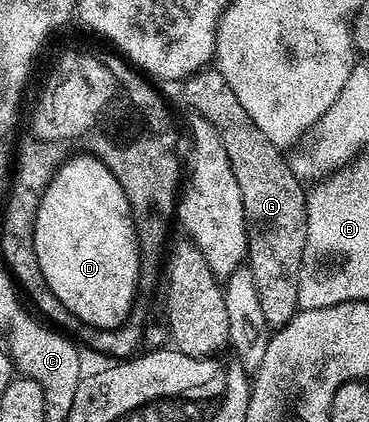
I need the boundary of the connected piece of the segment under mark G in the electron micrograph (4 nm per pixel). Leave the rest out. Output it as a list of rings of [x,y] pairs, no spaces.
[[[203,69],[189,75],[181,84],[182,95],[191,108],[191,112],[203,115],[220,133],[220,141],[224,145],[224,153],[228,153],[228,161],[232,165],[232,173],[236,173],[236,185],[240,185],[240,197],[244,201],[244,221],[246,222],[246,263],[252,273],[252,281],[256,281],[256,297],[260,297],[260,309],[264,312],[264,321],[268,321],[271,329],[277,329],[299,311],[298,282],[302,272],[302,259],[306,256],[306,238],[308,237],[308,217],[306,216],[307,188],[302,188],[296,172],[290,168],[285,159],[283,148],[278,147],[244,113],[244,105],[236,101],[236,93],[232,93],[232,85],[224,81],[224,77],[216,69]]]

